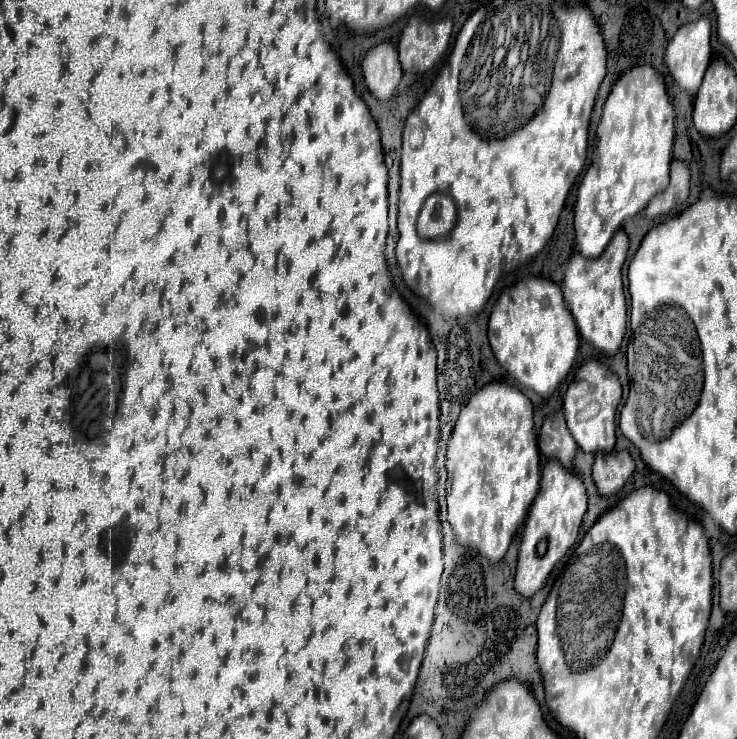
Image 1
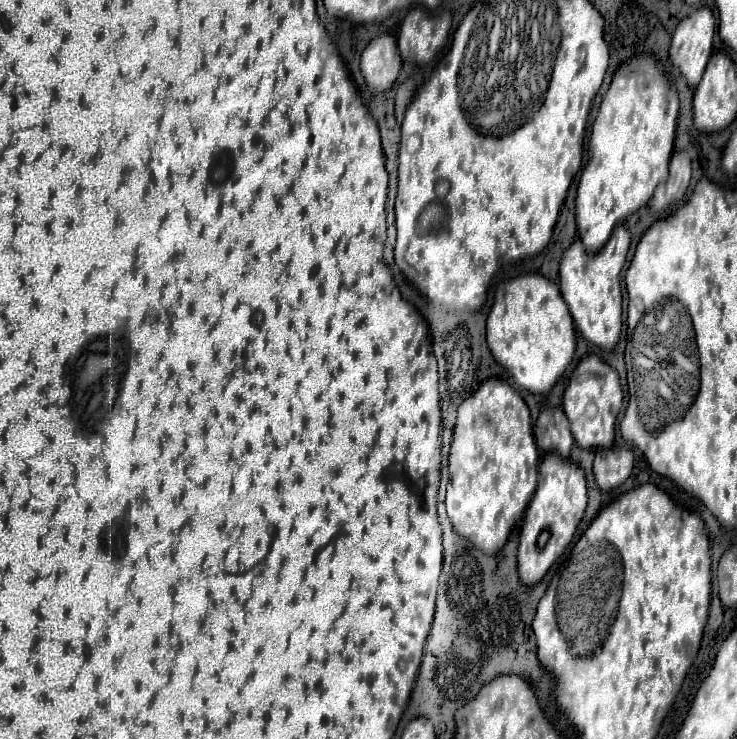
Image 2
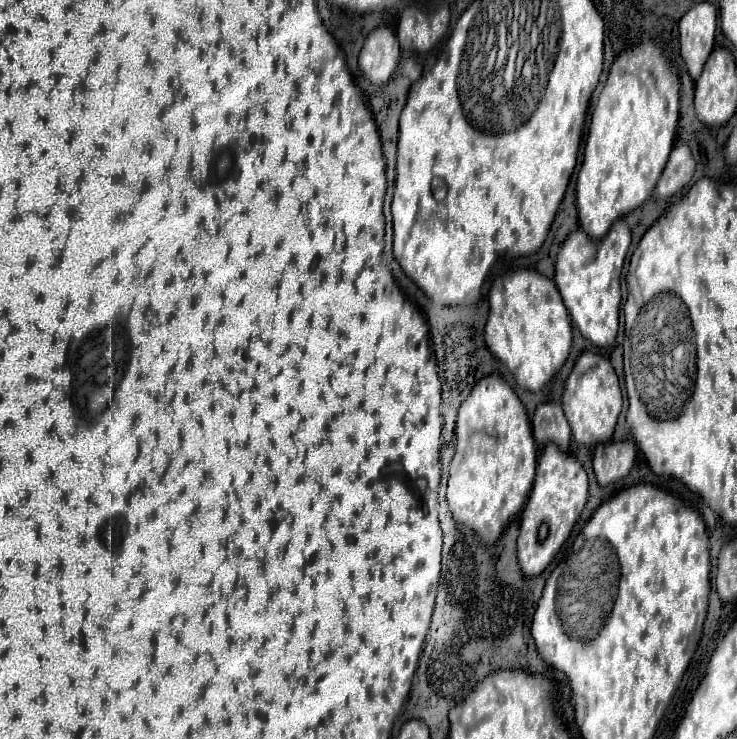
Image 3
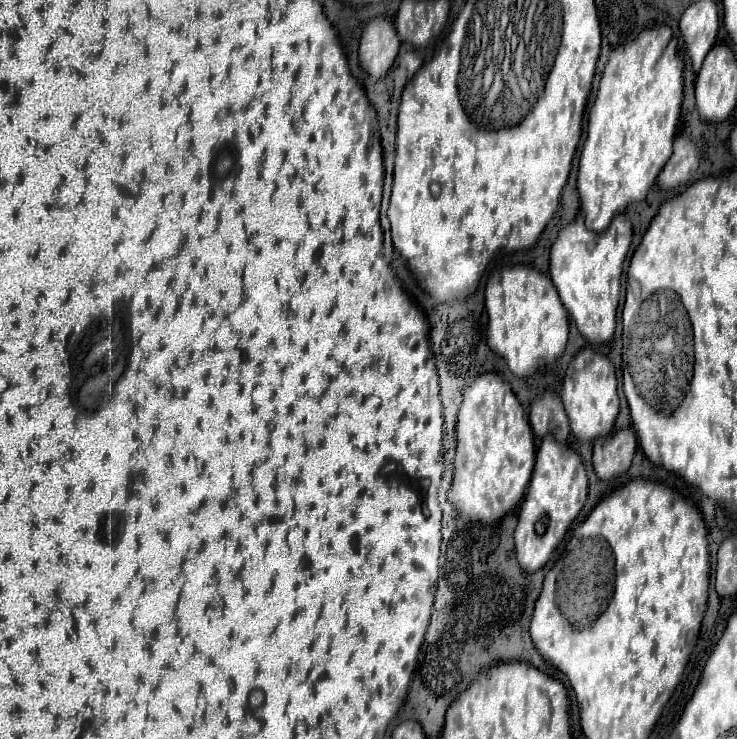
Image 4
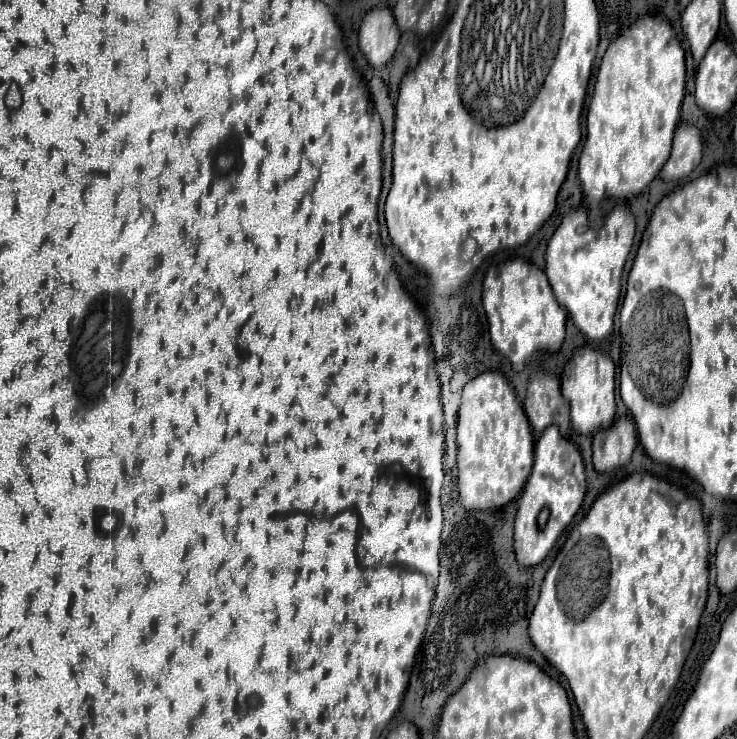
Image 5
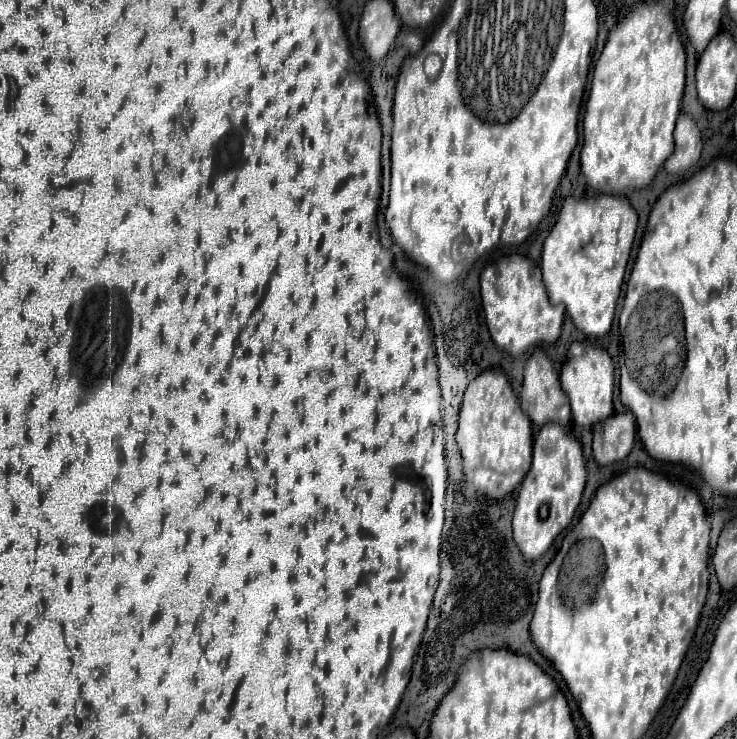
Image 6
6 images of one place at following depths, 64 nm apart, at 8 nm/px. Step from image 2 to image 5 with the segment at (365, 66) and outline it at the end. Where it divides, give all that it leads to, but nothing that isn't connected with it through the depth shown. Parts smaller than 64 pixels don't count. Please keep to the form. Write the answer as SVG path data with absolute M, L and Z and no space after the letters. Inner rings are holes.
M376 6L366 12L360 24L358 40L362 54L374 68L382 68L394 56L398 38L400 30L390 8Z

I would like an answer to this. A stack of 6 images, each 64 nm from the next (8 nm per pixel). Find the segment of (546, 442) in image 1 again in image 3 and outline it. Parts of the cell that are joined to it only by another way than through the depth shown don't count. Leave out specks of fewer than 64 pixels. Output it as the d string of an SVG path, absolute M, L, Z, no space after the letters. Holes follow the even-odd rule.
M544 402L536 406L532 416L532 432L538 444L554 442L562 452L570 446L570 426L560 402Z

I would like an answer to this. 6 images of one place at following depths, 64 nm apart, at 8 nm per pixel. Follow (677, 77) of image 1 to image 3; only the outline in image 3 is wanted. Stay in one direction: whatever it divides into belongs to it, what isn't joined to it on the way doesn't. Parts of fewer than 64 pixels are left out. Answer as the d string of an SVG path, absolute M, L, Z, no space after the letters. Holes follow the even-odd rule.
M710 2L694 4L678 22L680 56L684 58L690 76L696 80L712 52L716 34L716 8Z

